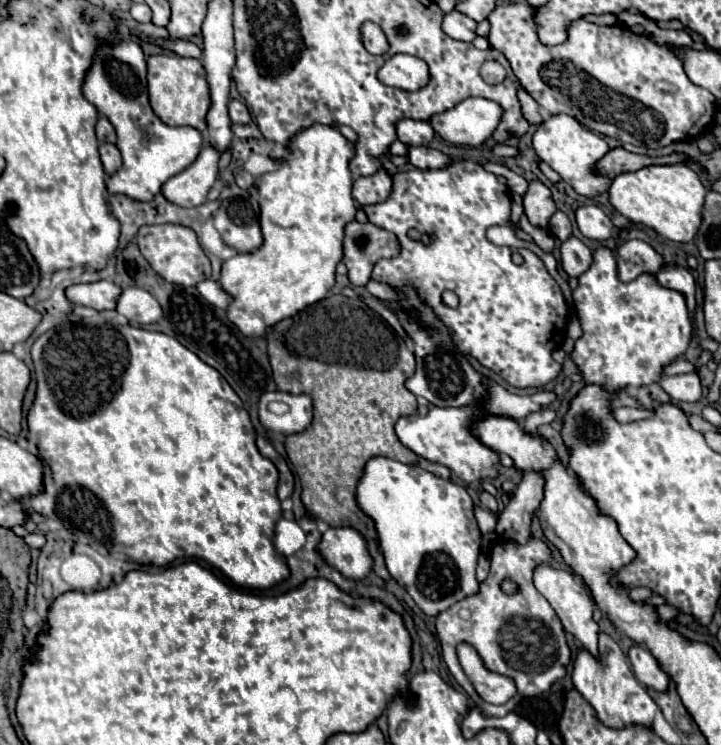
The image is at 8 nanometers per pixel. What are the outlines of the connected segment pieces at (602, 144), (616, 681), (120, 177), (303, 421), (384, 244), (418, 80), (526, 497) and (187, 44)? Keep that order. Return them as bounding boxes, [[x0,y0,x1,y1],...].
[[534,115,612,199],[572,633,658,729],[82,31,204,201],[258,391,312,435],[344,221,400,287],[378,55,428,91],[496,471,544,543],[168,39,202,59]]

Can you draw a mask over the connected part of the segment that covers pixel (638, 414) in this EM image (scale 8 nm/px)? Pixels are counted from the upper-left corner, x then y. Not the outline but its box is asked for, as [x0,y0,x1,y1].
[612,407,652,423]

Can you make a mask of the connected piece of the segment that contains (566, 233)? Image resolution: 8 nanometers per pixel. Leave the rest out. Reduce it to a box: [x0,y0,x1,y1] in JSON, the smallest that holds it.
[550,211,572,241]

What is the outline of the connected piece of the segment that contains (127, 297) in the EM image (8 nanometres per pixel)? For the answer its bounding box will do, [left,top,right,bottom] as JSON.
[116,287,163,325]

